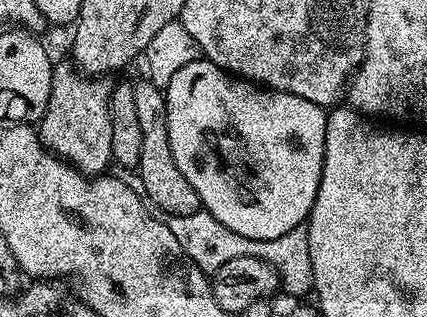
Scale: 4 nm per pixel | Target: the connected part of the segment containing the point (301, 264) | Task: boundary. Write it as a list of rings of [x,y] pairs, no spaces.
[[[127,172],[124,180],[128,187],[132,187],[132,191],[136,191],[136,195],[144,203],[144,207],[148,207],[150,214],[160,219],[160,223],[164,223],[164,227],[168,227],[172,235],[176,235],[176,240],[180,247],[184,247],[188,259],[192,259],[192,263],[196,263],[196,267],[200,267],[203,273],[214,274],[217,269],[224,267],[224,263],[228,263],[228,259],[255,257],[274,268],[283,294],[291,293],[292,296],[298,297],[294,299],[302,299],[305,298],[302,296],[306,292],[309,294],[313,290],[312,255],[308,255],[308,231],[305,224],[292,227],[292,231],[288,231],[288,235],[280,235],[280,239],[248,239],[244,235],[236,235],[236,231],[228,231],[228,227],[224,227],[224,223],[220,223],[220,219],[216,219],[211,213],[199,211],[181,217],[164,211],[148,197],[144,181],[137,172]]]

